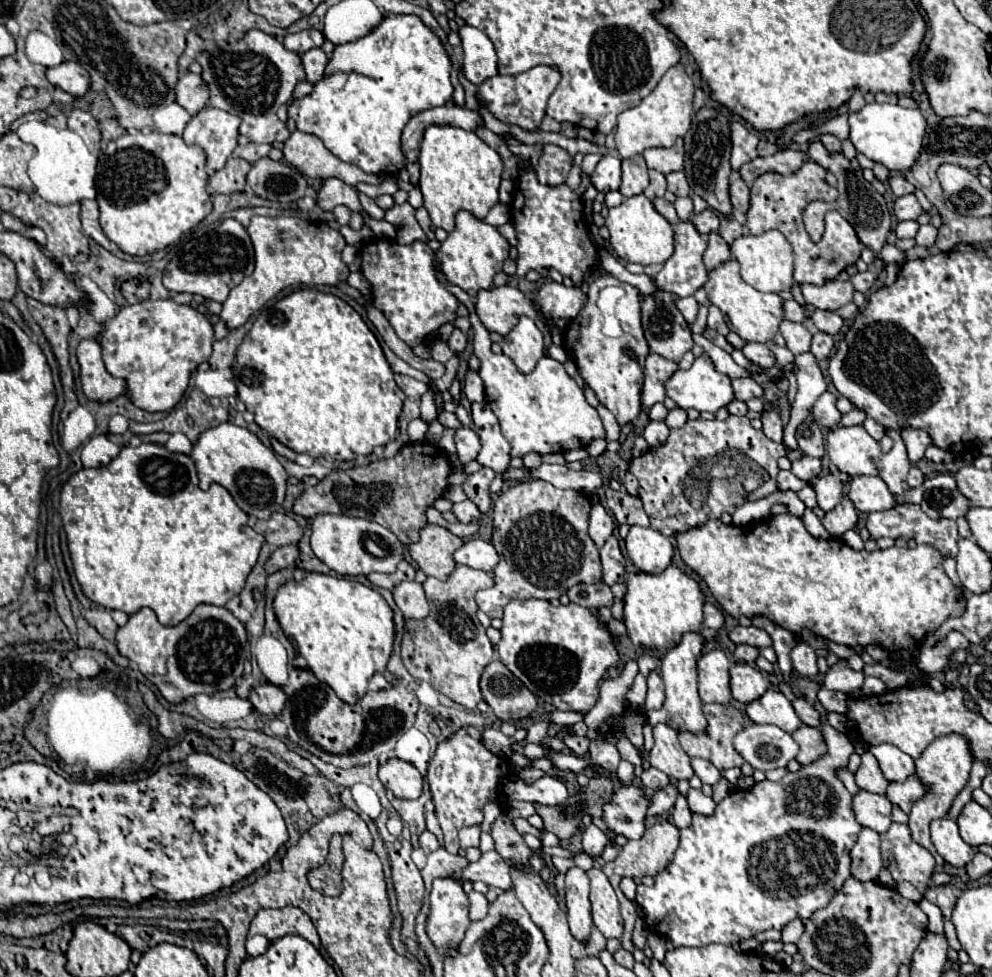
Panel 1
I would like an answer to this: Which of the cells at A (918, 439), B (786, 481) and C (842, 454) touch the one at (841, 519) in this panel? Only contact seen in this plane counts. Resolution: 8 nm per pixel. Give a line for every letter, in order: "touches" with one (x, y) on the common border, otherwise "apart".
A: apart
B: apart
C: apart

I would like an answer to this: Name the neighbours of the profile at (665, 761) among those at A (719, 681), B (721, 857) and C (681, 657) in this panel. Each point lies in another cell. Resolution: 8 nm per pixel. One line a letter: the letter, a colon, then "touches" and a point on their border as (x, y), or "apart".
A: apart
B: apart
C: touches (653, 738)

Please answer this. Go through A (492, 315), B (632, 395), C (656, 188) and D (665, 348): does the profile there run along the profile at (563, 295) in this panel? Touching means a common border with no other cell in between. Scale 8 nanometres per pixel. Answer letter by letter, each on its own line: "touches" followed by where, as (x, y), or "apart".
A: touches (538, 307)
B: touches (582, 306)
C: apart
D: apart

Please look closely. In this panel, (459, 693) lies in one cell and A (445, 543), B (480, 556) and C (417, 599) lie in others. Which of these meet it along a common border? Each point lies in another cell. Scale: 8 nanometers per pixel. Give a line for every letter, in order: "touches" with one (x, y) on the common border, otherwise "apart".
A: touches (441, 579)
B: touches (474, 567)
C: touches (428, 605)

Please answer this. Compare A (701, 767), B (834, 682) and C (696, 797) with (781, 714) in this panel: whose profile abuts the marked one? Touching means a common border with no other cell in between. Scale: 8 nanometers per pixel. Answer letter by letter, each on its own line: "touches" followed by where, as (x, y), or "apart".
A: apart
B: apart
C: apart

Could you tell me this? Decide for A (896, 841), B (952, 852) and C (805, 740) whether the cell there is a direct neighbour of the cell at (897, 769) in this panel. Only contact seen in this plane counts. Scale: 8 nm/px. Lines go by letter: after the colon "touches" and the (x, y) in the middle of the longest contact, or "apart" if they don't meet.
A: apart
B: apart
C: apart

